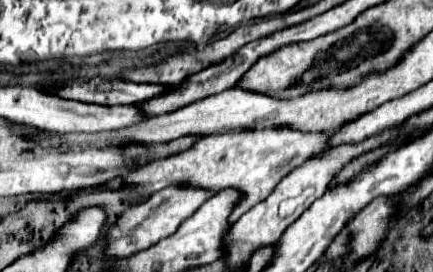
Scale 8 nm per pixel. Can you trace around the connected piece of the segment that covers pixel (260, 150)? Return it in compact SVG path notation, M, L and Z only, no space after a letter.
M350 120L330 130L320 130L320 132L304 132L304 130L294 130L288 126L278 126L278 128L262 128L262 130L246 128L240 132L208 136L208 138L202 138L202 142L196 142L184 154L176 154L166 160L150 162L142 166L142 170L130 172L124 178L124 182L140 186L140 192L144 196L154 194L168 184L192 184L192 186L202 186L202 188L210 188L218 192L228 186L234 186L240 192L244 192L242 202L230 216L230 222L234 222L244 212L248 212L254 204L262 202L274 190L274 186L282 178L286 178L286 174L290 174L308 158L324 152L330 146L330 138L348 124Z

